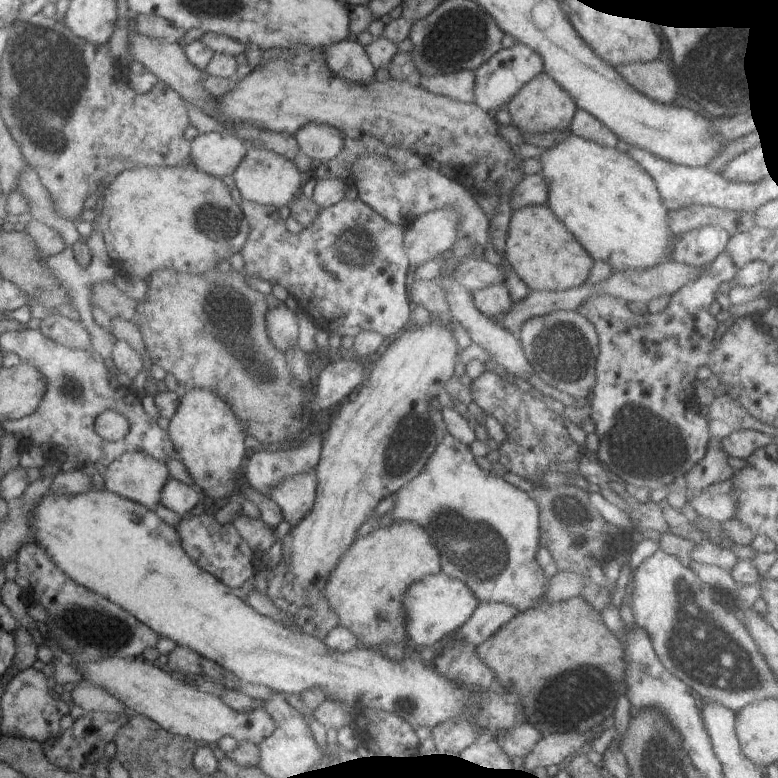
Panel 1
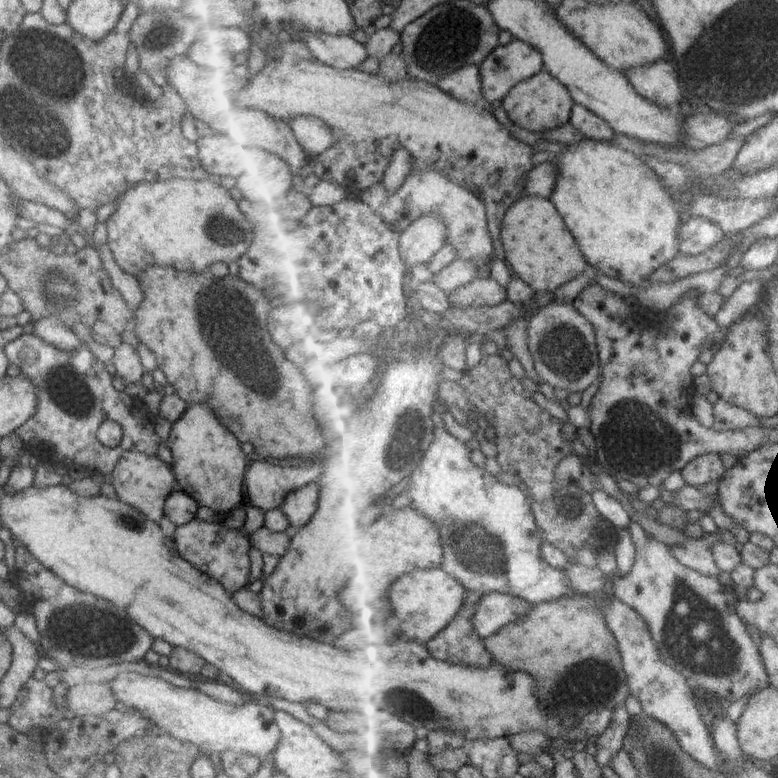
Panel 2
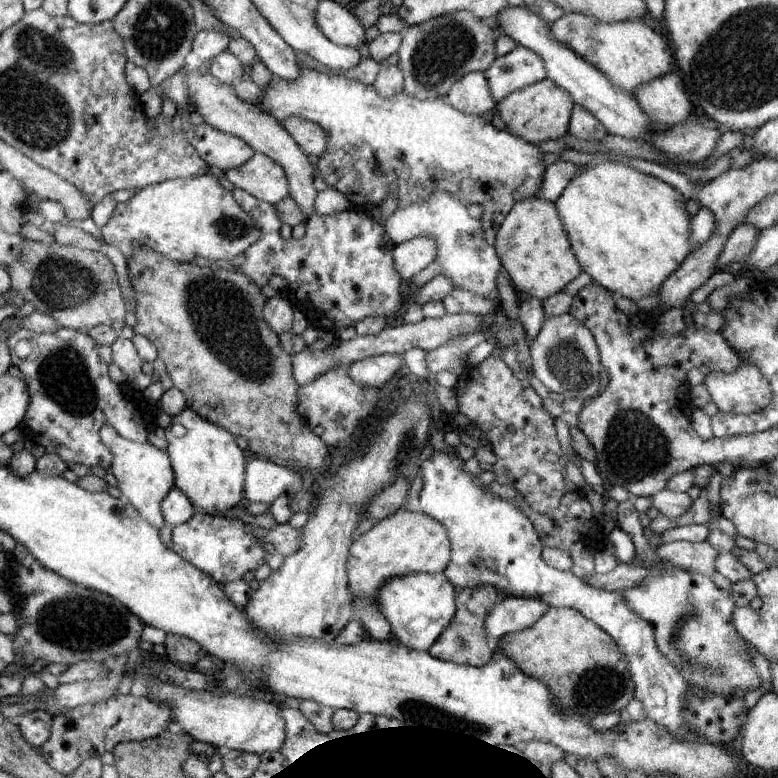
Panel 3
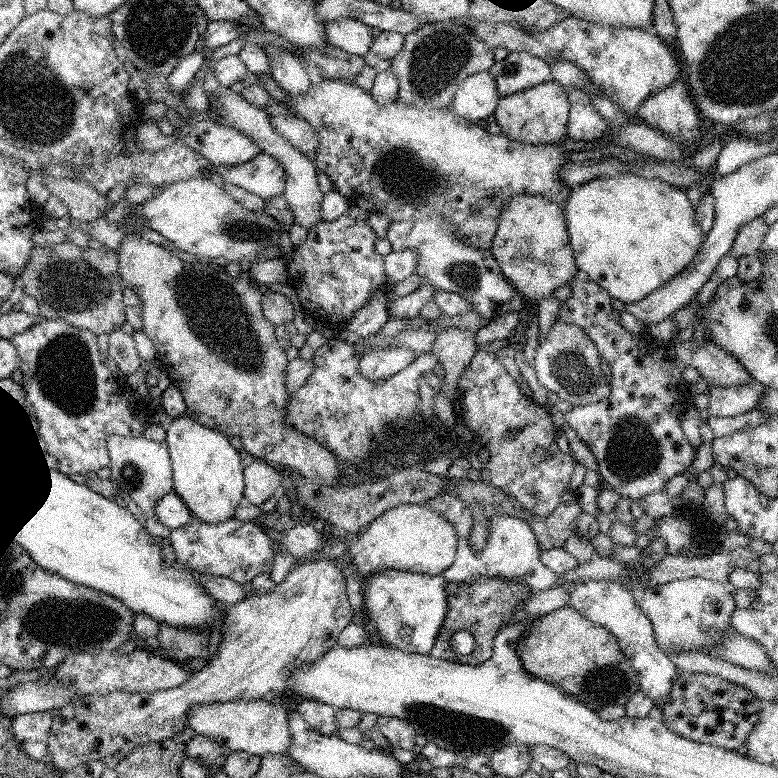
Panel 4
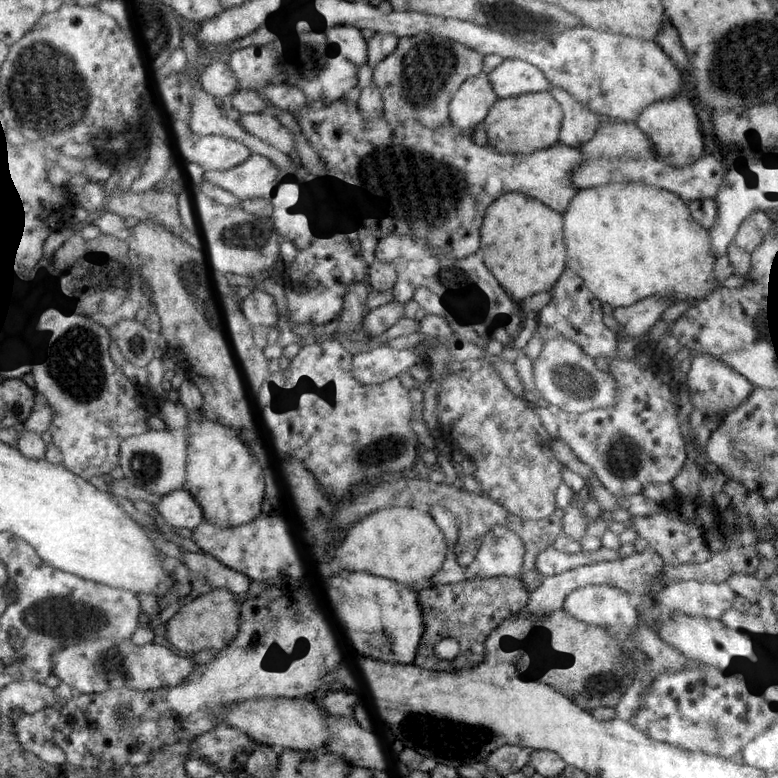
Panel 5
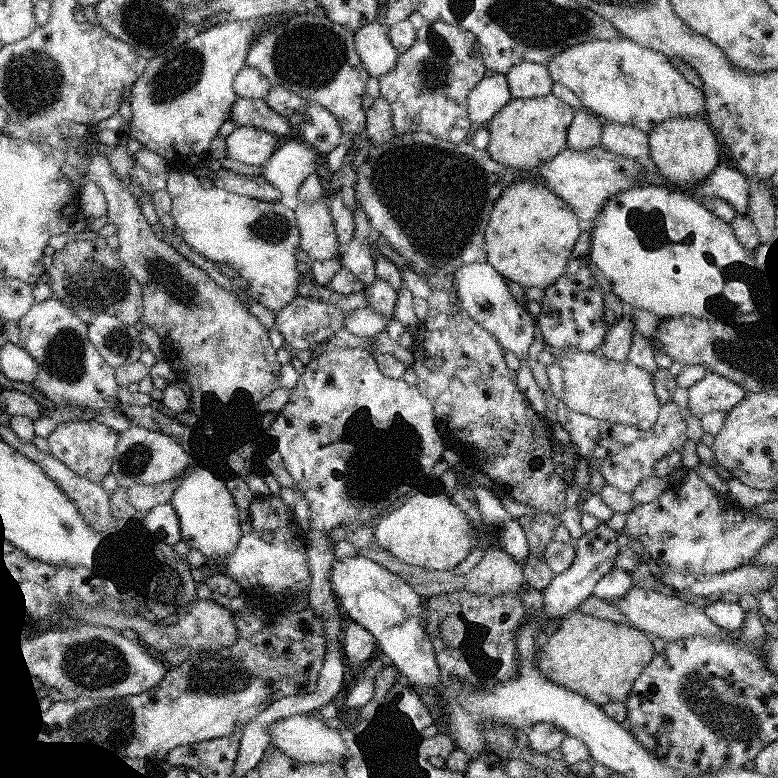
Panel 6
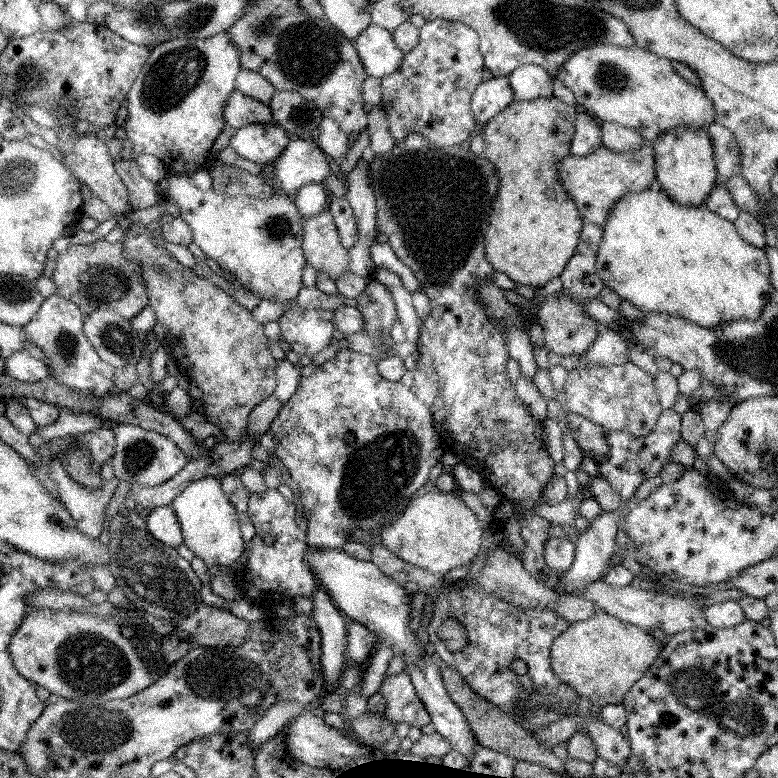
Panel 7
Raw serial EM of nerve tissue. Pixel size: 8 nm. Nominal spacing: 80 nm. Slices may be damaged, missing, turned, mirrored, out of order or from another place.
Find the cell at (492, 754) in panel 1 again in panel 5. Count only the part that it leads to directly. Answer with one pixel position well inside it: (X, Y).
(508, 760)

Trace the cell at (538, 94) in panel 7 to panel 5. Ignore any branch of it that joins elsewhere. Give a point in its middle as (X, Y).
(513, 78)

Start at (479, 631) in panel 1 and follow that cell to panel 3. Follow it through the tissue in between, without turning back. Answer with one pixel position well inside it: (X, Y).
(513, 614)

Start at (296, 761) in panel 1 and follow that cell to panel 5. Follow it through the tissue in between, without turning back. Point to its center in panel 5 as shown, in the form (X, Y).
(362, 749)

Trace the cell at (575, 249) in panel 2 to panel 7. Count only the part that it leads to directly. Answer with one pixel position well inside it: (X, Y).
(535, 227)

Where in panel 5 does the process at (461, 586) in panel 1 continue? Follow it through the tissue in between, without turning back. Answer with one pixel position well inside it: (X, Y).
(384, 617)

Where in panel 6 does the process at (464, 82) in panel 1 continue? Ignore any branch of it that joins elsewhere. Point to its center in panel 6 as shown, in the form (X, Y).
(493, 93)

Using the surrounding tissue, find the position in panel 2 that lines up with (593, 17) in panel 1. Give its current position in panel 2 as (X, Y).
(592, 11)

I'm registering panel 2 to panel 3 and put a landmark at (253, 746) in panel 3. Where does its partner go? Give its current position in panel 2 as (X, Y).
(254, 752)

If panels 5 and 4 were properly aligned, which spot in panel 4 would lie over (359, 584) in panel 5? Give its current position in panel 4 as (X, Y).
(381, 576)

